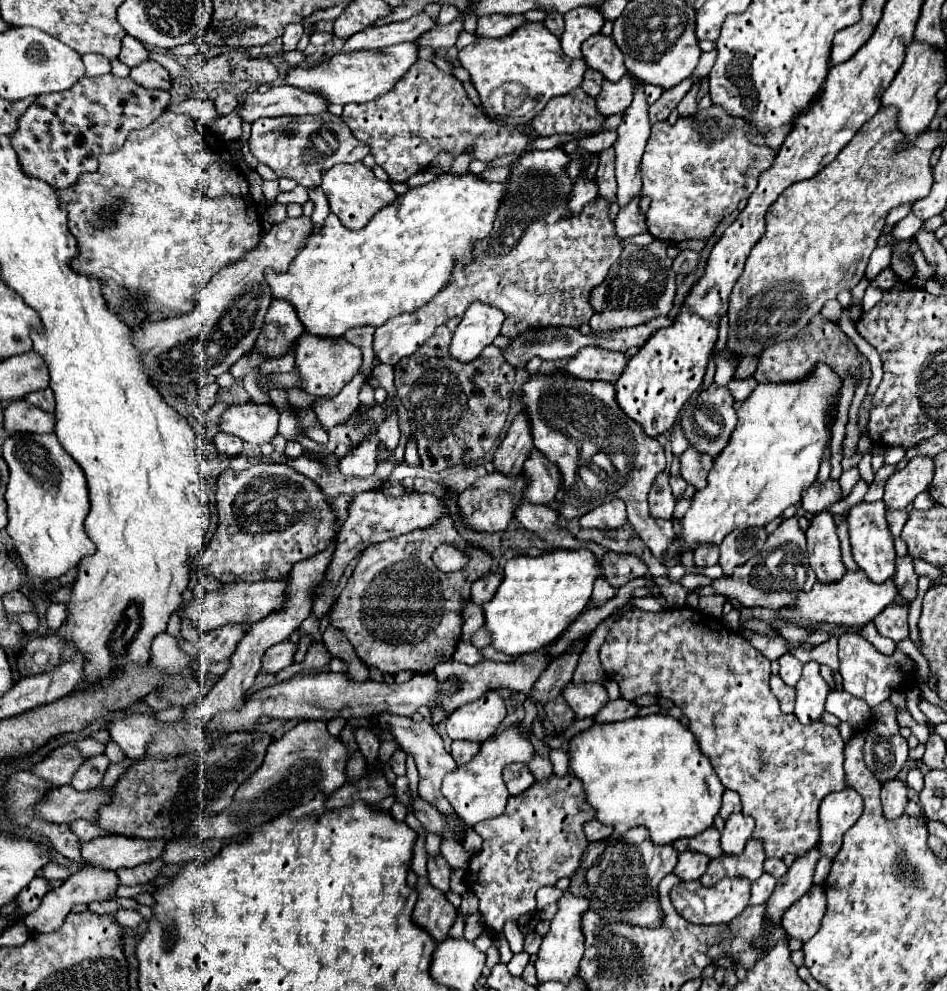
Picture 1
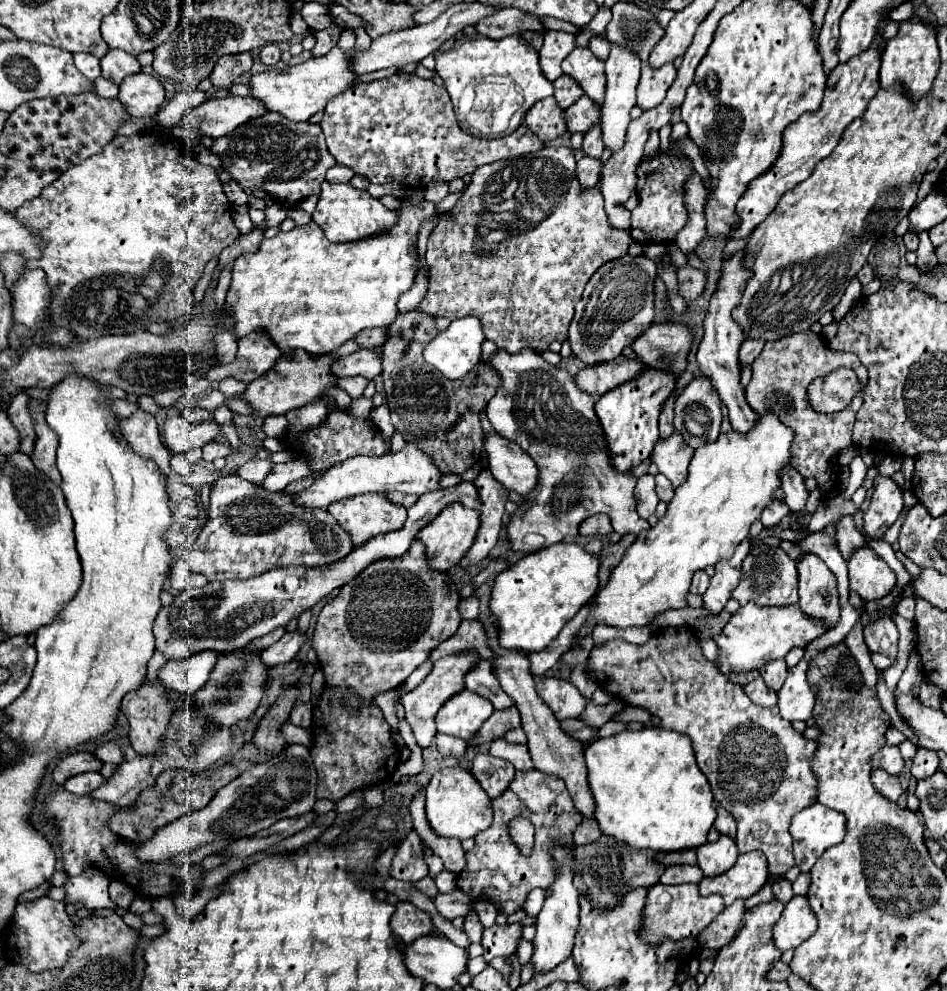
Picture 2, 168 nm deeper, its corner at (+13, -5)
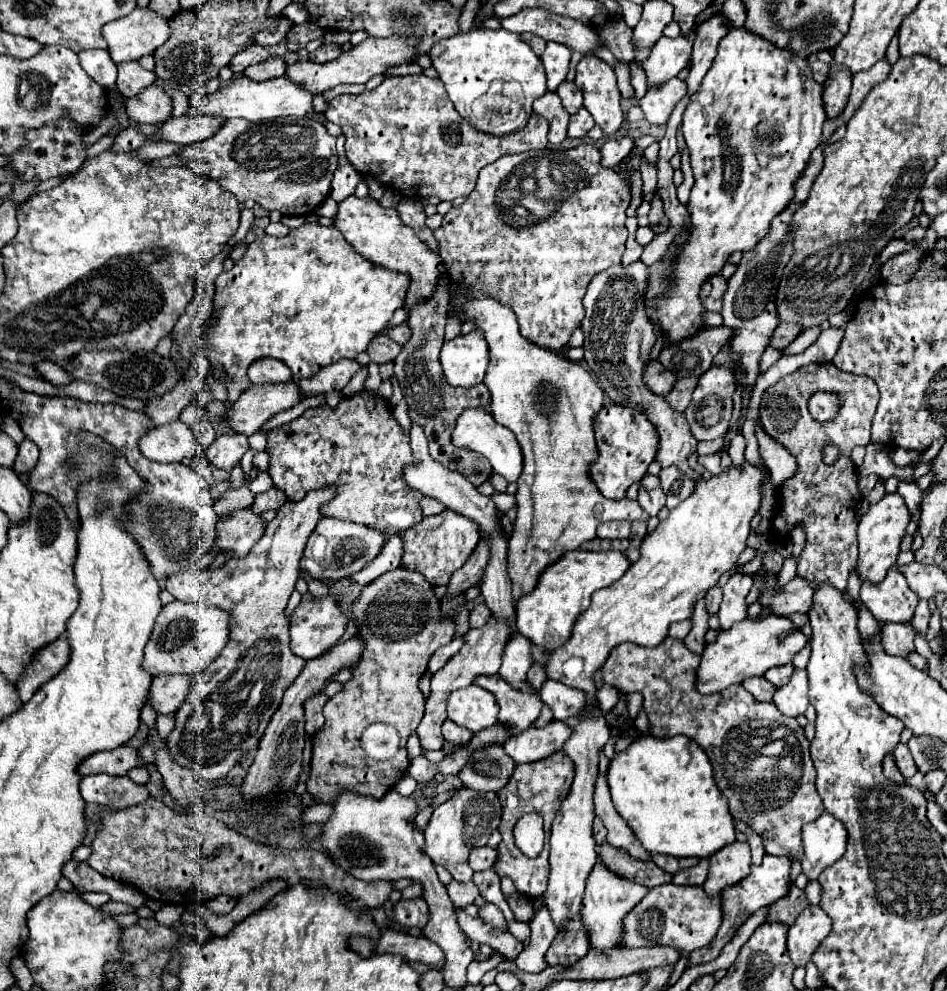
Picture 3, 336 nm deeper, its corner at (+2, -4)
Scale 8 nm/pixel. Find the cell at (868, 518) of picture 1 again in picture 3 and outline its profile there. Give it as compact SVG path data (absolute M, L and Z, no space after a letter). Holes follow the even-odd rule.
M896 565L888 569L880 585L868 585L866 581L862 581L860 599L876 619L882 619L886 623L888 621L908 623L914 615L914 607L920 601L910 591L906 577L896 569Z

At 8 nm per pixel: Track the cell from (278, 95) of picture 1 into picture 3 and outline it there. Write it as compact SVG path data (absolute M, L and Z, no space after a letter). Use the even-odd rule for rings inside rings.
M170 117L152 139L194 145L196 141L204 141L216 135L220 131L220 125L224 125L224 121L220 121L218 117Z

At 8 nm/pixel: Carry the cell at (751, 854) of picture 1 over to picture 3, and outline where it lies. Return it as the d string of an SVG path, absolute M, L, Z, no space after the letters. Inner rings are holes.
M764 855L764 861L762 865L752 865L750 867L750 875L736 883L736 885L730 885L728 889L724 889L722 893L722 903L724 903L724 919L722 919L722 925L716 933L716 937L712 939L710 945L702 947L702 949L696 949L692 955L690 955L690 961L688 965L698 965L698 963L708 963L712 959L718 957L718 953L722 951L722 947L732 939L732 933L734 933L734 925L742 925L746 921L748 915L752 915L754 911L758 911L760 907L766 907L766 905L772 905L774 901L778 901L780 897L784 897L788 893L788 877L790 877L790 861L788 857L774 857L774 855Z

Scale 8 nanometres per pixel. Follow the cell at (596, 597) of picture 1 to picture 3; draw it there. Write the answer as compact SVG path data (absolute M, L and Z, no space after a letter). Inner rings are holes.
M534 663L534 665L532 665L532 669L528 671L528 681L532 683L532 687L534 687L534 689L540 689L540 687L542 687L542 683L544 683L546 679L548 679L548 677L546 677L544 663Z

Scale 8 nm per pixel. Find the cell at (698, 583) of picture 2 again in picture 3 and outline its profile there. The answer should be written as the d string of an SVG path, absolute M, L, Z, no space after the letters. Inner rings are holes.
M716 585L716 587L708 589L708 595L704 597L704 601L706 601L708 613L716 613L716 611L718 611L718 605L720 605L720 601L722 601L722 591L720 591L720 587Z

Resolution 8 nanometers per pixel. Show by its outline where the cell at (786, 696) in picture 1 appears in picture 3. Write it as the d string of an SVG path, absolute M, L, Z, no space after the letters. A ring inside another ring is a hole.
M764 677L748 679L748 681L744 681L742 685L744 685L744 689L750 691L758 701L772 701L774 691L776 691L776 687L774 687L768 679L764 679Z

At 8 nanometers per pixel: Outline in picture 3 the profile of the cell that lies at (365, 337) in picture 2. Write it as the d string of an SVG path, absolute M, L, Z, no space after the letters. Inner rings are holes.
M403 322L396 327L386 330L383 334L398 343L399 345L403 346L410 338L411 331L408 327L408 324L406 322Z

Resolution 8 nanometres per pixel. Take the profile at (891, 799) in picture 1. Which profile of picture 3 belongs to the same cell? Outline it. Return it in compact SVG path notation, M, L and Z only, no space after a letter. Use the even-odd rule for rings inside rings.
M888 753L888 755L884 757L882 767L884 767L884 777L886 777L886 779L890 779L890 781L894 781L894 783L900 783L900 785L906 781L906 779L902 777L902 773L896 769L896 763L894 763L892 753Z

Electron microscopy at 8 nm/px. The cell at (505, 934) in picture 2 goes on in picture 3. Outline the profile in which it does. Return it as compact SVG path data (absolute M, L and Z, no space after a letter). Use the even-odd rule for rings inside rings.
M486 903L486 905L480 909L478 917L484 919L484 921L486 921L488 925L492 925L494 929L508 929L508 923L506 923L502 911L500 911L496 905L492 905L492 903Z

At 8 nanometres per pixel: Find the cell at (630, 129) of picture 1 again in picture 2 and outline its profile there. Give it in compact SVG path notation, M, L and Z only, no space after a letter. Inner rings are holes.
M611 46L611 54L605 62L605 76L607 76L607 98L601 108L601 124L603 124L603 142L605 146L613 150L621 148L621 142L625 142L625 130L631 122L631 108L635 106L635 88L641 76L641 58L637 52L631 52L623 46Z

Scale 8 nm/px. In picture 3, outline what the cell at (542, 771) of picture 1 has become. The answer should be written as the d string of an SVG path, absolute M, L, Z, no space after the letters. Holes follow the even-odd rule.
M552 721L542 729L530 727L518 735L508 737L504 749L516 763L534 763L562 751L568 737L572 737L572 727L564 721Z

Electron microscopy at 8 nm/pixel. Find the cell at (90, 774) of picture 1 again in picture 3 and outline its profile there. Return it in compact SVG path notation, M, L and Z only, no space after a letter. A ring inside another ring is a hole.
M114 775L82 777L80 793L88 803L108 805L114 809L138 805L148 799L148 791L144 785L136 785L130 777L114 777Z

